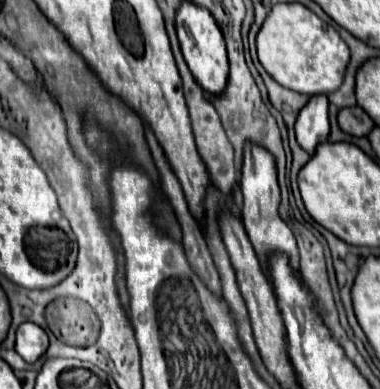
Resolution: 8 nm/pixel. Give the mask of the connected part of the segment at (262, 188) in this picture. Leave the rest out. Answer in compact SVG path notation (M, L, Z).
M245 144L243 150L243 164L241 164L241 192L245 198L243 204L243 224L247 230L247 236L261 258L261 266L265 270L267 260L271 252L285 252L291 258L293 268L299 268L299 256L297 256L297 244L295 236L289 230L289 226L279 218L277 208L279 208L279 184L277 184L277 164L275 156L261 144Z

